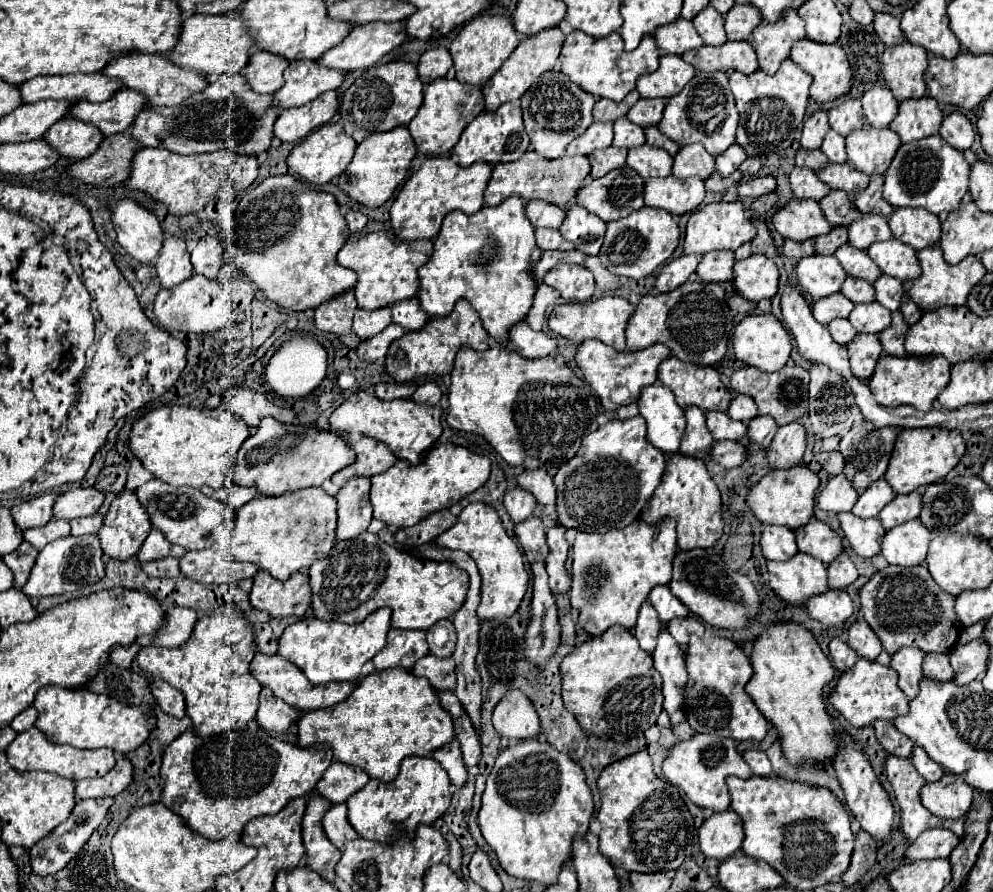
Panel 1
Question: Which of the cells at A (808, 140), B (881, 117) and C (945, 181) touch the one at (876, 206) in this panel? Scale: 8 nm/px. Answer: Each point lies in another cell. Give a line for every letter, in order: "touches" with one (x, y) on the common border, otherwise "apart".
A: apart
B: apart
C: touches (883, 196)

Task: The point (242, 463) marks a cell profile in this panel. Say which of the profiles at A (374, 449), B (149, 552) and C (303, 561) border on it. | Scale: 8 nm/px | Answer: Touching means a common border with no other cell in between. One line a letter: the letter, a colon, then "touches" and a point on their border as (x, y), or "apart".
A: touches (349, 464)
B: apart
C: touches (289, 491)

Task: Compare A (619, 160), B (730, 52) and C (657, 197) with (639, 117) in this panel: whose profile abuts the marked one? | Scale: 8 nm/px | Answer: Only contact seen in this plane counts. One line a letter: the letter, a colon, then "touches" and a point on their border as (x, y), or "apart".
A: apart
B: apart
C: apart

